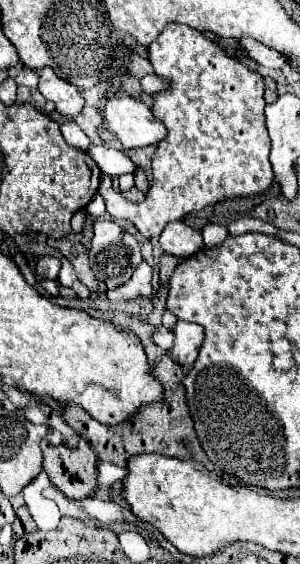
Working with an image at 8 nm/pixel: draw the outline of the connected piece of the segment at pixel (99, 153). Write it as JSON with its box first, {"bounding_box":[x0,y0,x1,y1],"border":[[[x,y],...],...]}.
{"bounding_box":[89,144,135,176],"border":[[[91,144],[89,150],[91,158],[97,162],[97,166],[101,168],[101,172],[109,174],[109,176],[121,176],[121,174],[133,174],[135,172],[135,164],[131,162],[131,158],[127,158],[123,152],[113,150],[113,148],[105,148],[105,146],[95,146]]]}

